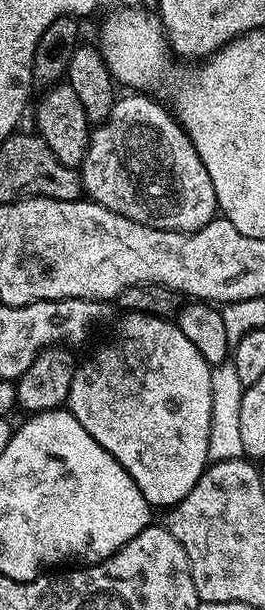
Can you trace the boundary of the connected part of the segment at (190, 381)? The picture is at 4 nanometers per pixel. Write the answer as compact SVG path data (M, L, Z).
M137 311L125 314L123 317L125 319L120 323L120 332L116 335L116 343L110 344L109 347L98 348L81 367L79 364L73 370L66 407L74 417L78 417L78 421L82 421L82 429L86 429L86 433L90 433L90 437L94 437L94 441L98 441L98 445L102 445L102 449L106 449L106 453L110 453L114 457L114 461L118 461L118 465L122 465L122 469L126 469L128 478L134 481L134 485L138 485L138 489L142 489L142 497L146 497L146 501L153 509L160 509L160 507L171 509L182 501L182 497L186 497L186 493L190 493L190 489L194 489L198 477L202 477L205 467L210 462L208 450L210 449L213 364L208 363L206 357L202 357L202 353L198 353L198 349L194 349L194 345L186 337L186 333L182 333L182 329L176 326L172 319L159 319Z

